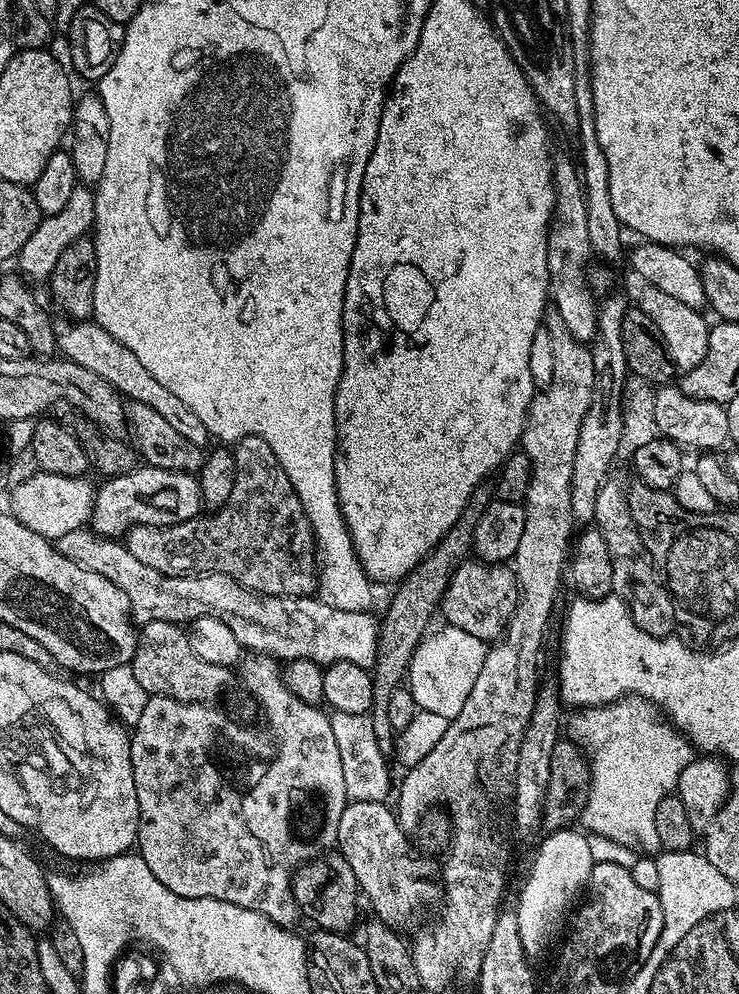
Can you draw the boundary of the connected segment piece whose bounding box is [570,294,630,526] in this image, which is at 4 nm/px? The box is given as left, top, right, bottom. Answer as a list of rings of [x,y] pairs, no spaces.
[[[608,294],[599,301],[598,307],[597,330],[591,345],[598,402],[593,402],[590,410],[586,410],[586,418],[582,418],[578,454],[574,456],[574,474],[570,482],[572,518],[580,526],[593,523],[594,502],[598,502],[598,490],[602,490],[604,481],[609,479],[608,467],[618,460],[617,452],[625,414],[622,401],[629,387],[628,380],[630,381],[626,354],[622,350],[622,320],[628,313],[630,301],[624,296]]]

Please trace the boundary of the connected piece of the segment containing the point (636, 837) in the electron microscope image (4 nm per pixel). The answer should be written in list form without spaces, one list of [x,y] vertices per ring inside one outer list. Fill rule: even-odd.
[[[629,694],[612,704],[581,708],[571,714],[572,721],[566,724],[567,731],[572,731],[570,739],[588,757],[592,769],[583,827],[644,854],[657,851],[660,843],[654,814],[658,802],[677,791],[682,770],[694,759],[692,741],[642,696]]]

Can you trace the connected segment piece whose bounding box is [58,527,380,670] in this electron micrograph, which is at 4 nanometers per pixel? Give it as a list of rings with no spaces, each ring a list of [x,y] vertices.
[[[87,527],[70,530],[70,534],[62,534],[58,547],[70,562],[82,566],[86,570],[94,570],[94,574],[102,574],[102,578],[110,578],[114,586],[118,586],[128,595],[132,607],[132,618],[137,625],[143,626],[157,620],[187,626],[198,618],[218,618],[225,626],[230,626],[240,643],[241,649],[256,652],[275,658],[280,662],[298,659],[313,660],[316,664],[327,666],[334,662],[354,662],[354,666],[362,666],[372,670],[378,654],[380,626],[377,617],[371,611],[347,612],[338,610],[315,595],[310,596],[261,596],[242,586],[234,578],[217,572],[202,572],[194,576],[171,576],[162,574],[150,566],[145,566],[128,547],[119,539],[98,536]]]

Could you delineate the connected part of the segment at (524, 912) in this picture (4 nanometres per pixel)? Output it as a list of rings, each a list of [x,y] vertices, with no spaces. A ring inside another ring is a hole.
[[[571,827],[561,828],[559,832],[549,832],[543,837],[545,840],[532,860],[532,869],[520,888],[520,901],[514,905],[518,918],[518,938],[522,938],[522,950],[529,958],[542,955],[552,943],[557,943],[565,927],[566,917],[588,887],[593,860],[587,846],[587,835],[583,831],[572,831]]]

